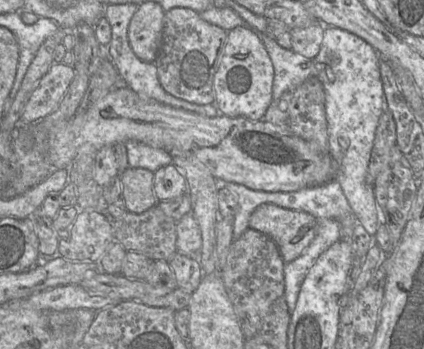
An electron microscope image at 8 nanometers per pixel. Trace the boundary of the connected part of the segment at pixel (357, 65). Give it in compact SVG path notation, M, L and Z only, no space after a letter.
M325 26L324 37L319 53L314 58L307 58L294 52L292 49L281 47L276 38L269 37L265 32L255 30L257 36L263 42L274 67L274 79L272 86L273 99L279 98L283 93L297 87L310 77L317 77L324 87L325 111L328 125L329 153L335 164L335 178L327 183L302 188L292 192L266 192L250 189L244 185L232 182L219 182L237 197L238 209L233 222L233 240L238 239L249 228L249 218L254 210L264 203L272 203L279 207L304 211L317 220L317 232L310 245L295 260L284 265L285 300L288 311L291 314L296 306L302 283L309 269L314 265L318 257L331 245L341 239L340 222L347 216L356 216L359 223L354 228L351 243L353 255L356 258L365 258L370 247L374 243L374 236L381 223L384 223L384 215L378 207L374 195L374 186L367 182L368 165L374 144L375 133L379 118L385 110L385 97L380 74L381 57L378 52L365 40L337 27Z

